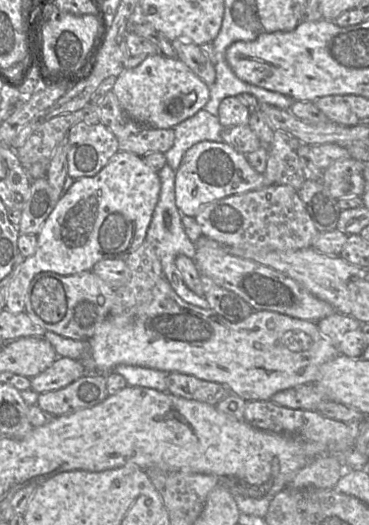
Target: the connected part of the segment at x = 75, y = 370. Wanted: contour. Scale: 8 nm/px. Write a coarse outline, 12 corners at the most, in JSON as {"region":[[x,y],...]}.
{"region":[[58,357],[31,378],[41,394],[66,387],[86,374],[79,360]]}

